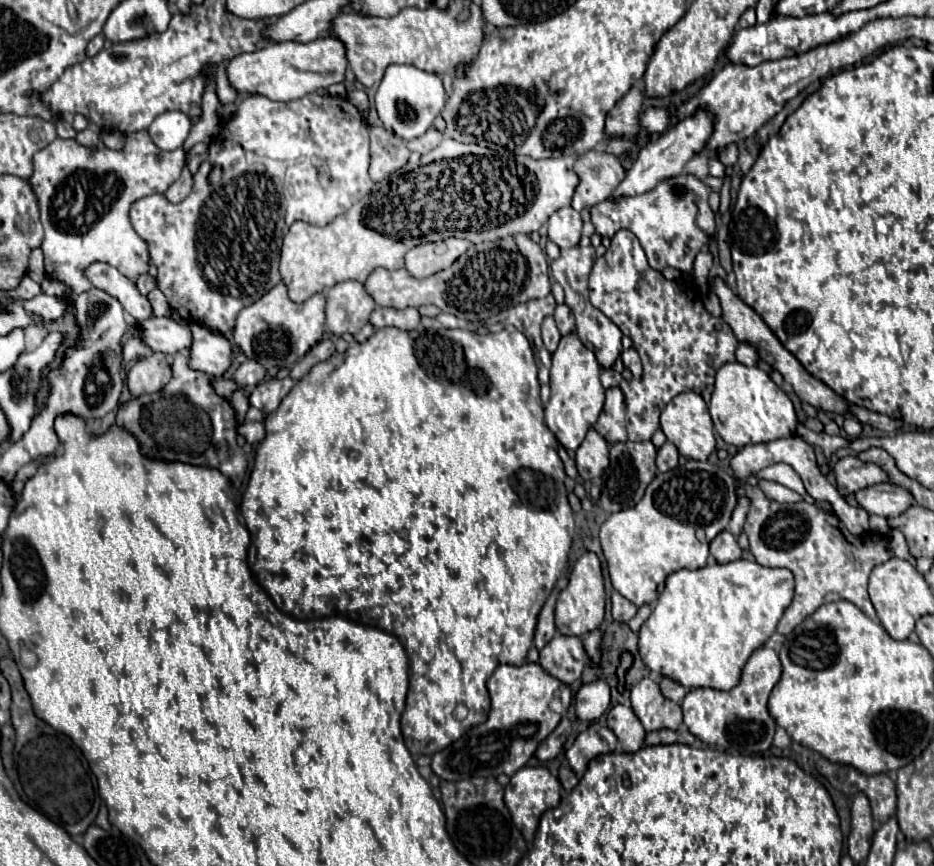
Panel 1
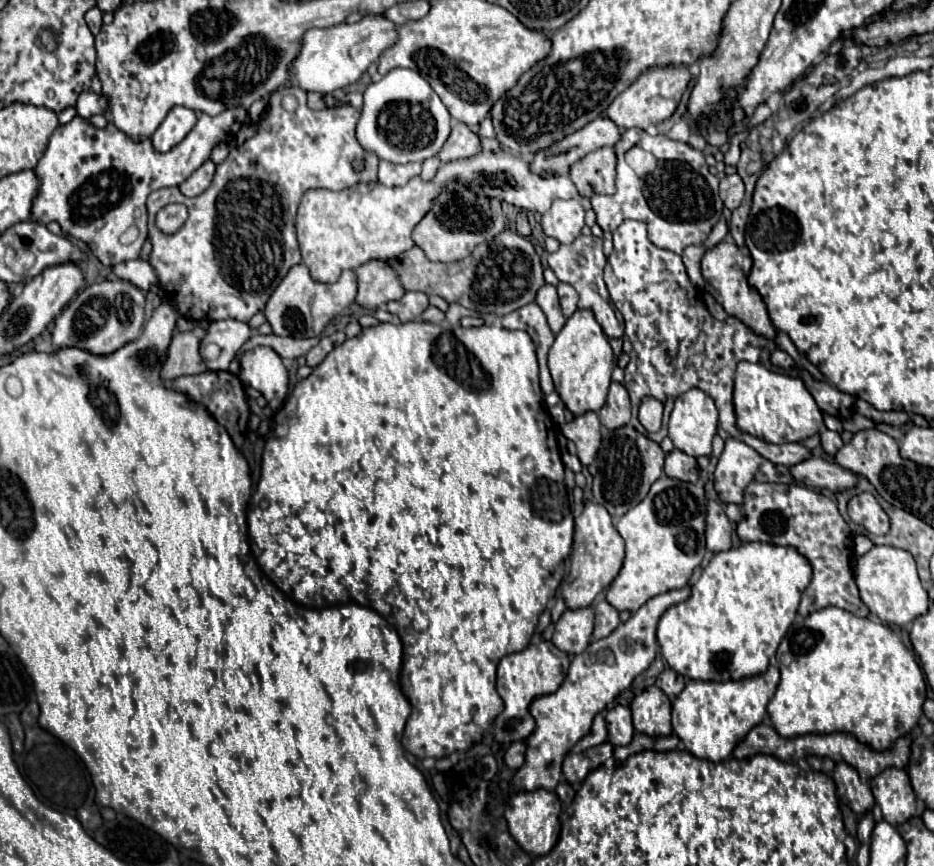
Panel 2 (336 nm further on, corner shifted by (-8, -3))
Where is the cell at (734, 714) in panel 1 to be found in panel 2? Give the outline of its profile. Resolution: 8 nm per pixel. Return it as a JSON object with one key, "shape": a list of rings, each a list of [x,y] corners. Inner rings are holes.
{"shape":[[[771,665],[765,673],[739,681],[687,681],[681,697],[671,707],[673,733],[685,743],[685,749],[707,761],[723,761],[747,731],[763,721],[767,703],[779,685],[779,669]]]}

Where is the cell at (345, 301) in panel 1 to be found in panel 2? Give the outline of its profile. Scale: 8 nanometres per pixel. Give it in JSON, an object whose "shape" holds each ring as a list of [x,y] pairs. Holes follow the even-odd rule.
{"shape":[[[367,261],[355,273],[359,279],[359,291],[355,301],[365,309],[383,307],[389,301],[401,299],[405,293],[397,273],[387,261]]]}

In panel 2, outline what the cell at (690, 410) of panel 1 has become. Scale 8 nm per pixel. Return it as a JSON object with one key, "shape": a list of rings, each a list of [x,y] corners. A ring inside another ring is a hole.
{"shape":[[[689,389],[681,397],[677,397],[669,419],[669,439],[677,449],[693,457],[709,455],[715,433],[717,433],[717,407],[707,393],[703,393],[701,389]]]}

